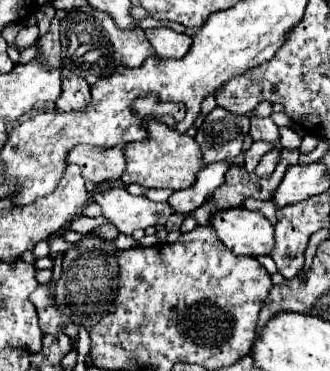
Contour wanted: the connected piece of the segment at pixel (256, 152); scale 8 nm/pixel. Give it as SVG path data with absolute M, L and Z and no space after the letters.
M253 141L253 145L245 151L245 169L247 169L249 173L255 171L259 159L261 159L267 151L271 151L271 149L273 149L273 145L267 143L267 141Z

